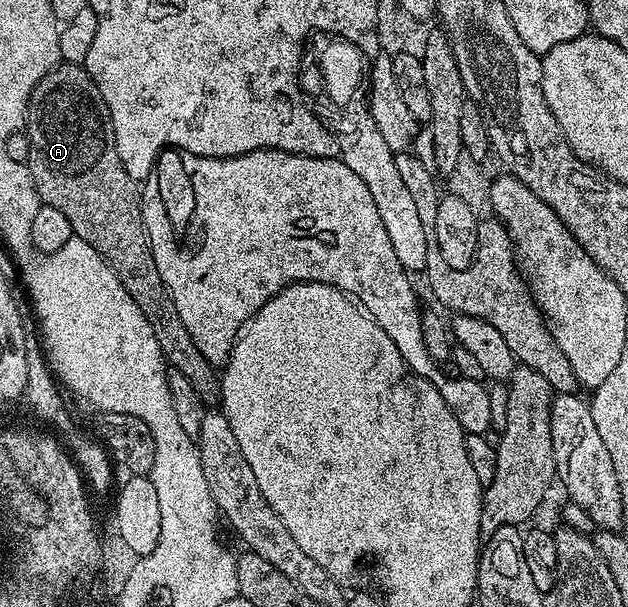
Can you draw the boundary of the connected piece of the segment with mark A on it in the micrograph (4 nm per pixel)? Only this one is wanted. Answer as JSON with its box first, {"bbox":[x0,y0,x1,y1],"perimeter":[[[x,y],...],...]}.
{"bbox":[25,63,221,406],"perimeter":[[[60,63],[41,78],[27,103],[26,133],[25,164],[31,173],[40,202],[49,207],[57,207],[57,211],[61,211],[61,215],[69,219],[72,234],[89,243],[93,251],[97,251],[106,259],[109,268],[117,275],[121,287],[129,291],[129,299],[133,299],[133,303],[141,307],[141,315],[145,315],[149,327],[153,327],[153,335],[157,335],[157,347],[161,347],[168,366],[174,372],[185,375],[189,383],[193,383],[193,391],[197,391],[204,406],[218,406],[221,401],[220,374],[216,366],[210,365],[205,355],[197,351],[189,331],[185,331],[185,323],[181,323],[181,315],[177,315],[177,307],[173,307],[173,299],[169,299],[165,283],[161,283],[161,275],[157,275],[157,263],[153,263],[151,244],[147,242],[140,182],[133,180],[129,171],[121,167],[121,155],[117,155],[111,116],[93,79],[82,65]]]}

